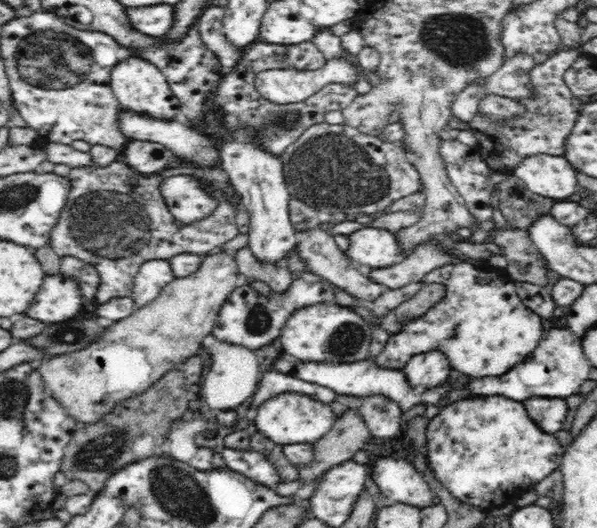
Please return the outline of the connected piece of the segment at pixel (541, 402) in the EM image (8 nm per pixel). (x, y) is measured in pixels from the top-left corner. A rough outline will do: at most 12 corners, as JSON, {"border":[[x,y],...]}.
{"border":[[528,399],[524,405],[542,431],[568,427],[564,399]]}

